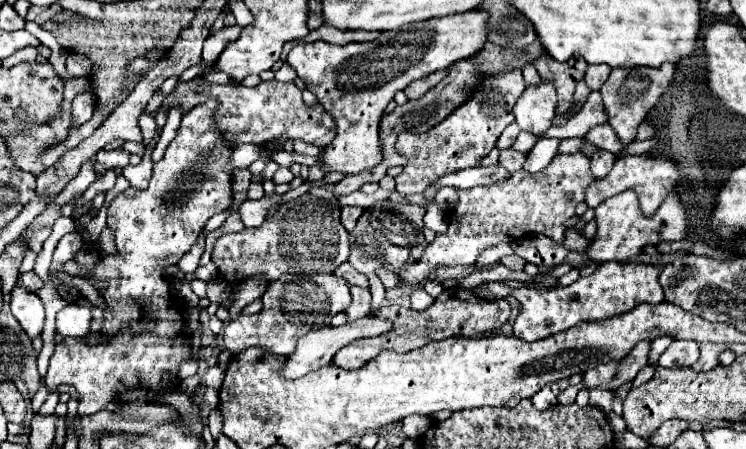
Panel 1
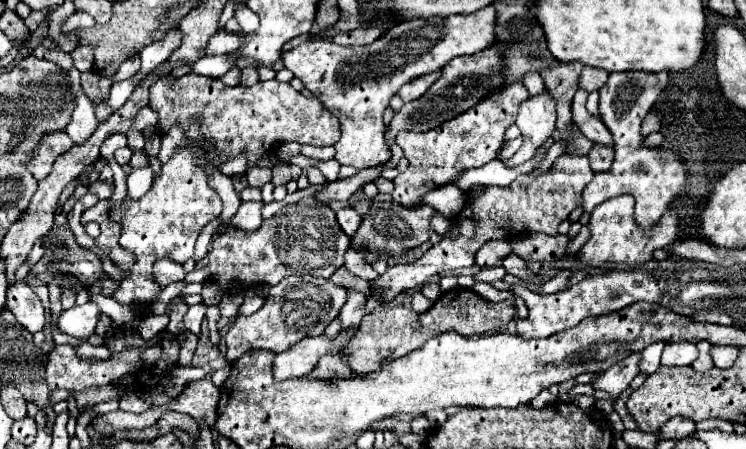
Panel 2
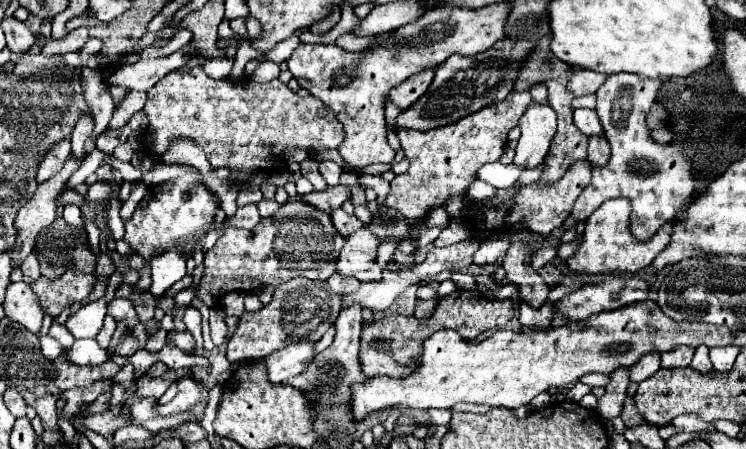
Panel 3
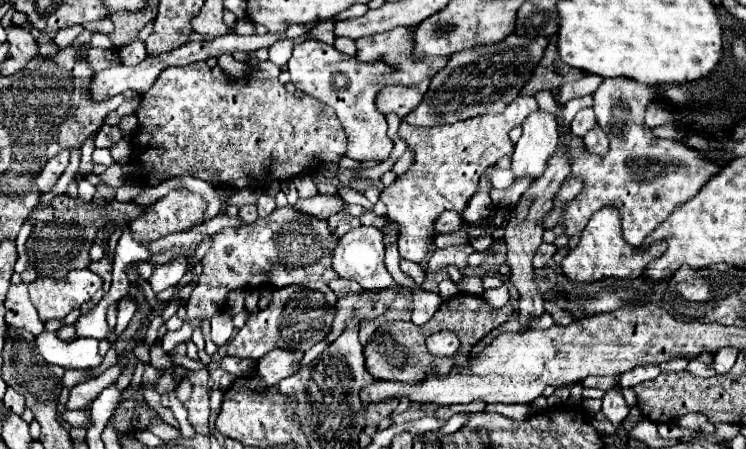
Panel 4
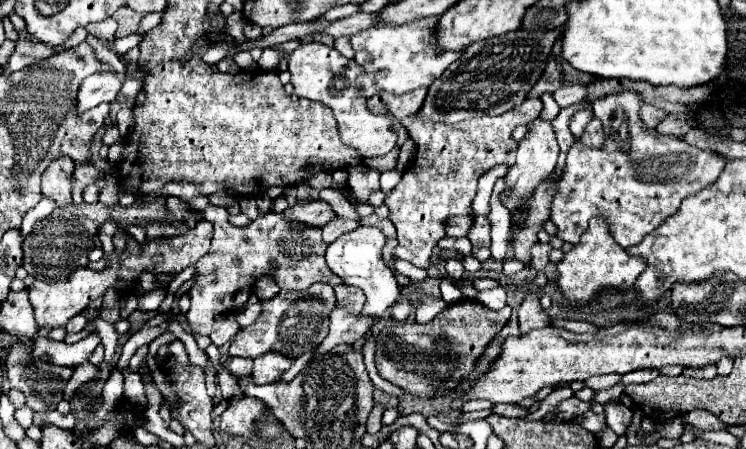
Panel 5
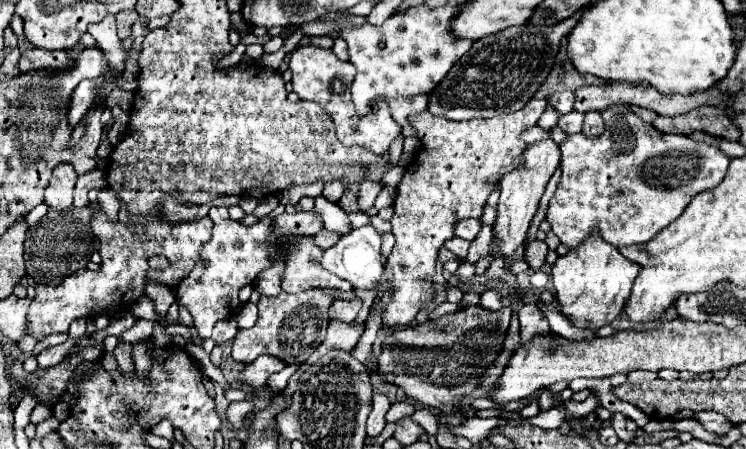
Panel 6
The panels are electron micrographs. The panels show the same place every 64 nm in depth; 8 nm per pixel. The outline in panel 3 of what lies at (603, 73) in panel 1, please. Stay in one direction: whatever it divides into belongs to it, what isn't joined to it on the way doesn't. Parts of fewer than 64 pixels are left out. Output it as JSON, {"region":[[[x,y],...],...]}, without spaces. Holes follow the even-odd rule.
{"region":[[[578,68],[570,82],[568,82],[568,90],[574,94],[574,96],[584,96],[584,94],[592,94],[596,92],[602,84],[604,84],[606,76],[602,72],[592,72],[592,70],[584,70],[584,68]]]}

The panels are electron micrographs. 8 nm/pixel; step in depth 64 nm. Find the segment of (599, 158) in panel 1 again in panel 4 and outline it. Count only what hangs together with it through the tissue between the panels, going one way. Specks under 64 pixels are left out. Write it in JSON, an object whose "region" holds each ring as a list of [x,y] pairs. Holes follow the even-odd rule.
{"region":[[[602,128],[590,130],[590,132],[584,136],[584,142],[586,142],[586,150],[588,150],[590,154],[606,156],[606,152],[608,152],[608,138],[606,138],[606,134],[602,132]]]}

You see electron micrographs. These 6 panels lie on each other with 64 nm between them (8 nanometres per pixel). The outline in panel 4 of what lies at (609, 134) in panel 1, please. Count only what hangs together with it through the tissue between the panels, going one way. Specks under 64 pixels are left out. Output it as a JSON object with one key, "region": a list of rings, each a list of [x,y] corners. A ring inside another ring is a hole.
{"region":[[[592,108],[580,110],[580,112],[574,116],[572,124],[570,124],[570,128],[572,128],[572,132],[574,132],[576,136],[584,136],[588,130],[592,130],[592,128],[596,128],[596,126],[598,126],[598,120],[596,120]]]}

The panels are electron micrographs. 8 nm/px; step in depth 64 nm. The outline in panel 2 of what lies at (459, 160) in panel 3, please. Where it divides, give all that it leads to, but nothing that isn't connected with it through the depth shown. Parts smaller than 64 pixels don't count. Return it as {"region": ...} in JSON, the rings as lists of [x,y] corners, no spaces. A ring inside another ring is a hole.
{"region":[[[516,80],[500,88],[500,92],[488,94],[488,98],[482,98],[474,108],[440,124],[438,128],[432,128],[428,132],[400,131],[396,136],[396,144],[402,148],[410,166],[406,172],[394,178],[394,202],[402,206],[414,206],[428,190],[454,182],[454,178],[460,176],[462,170],[484,166],[486,162],[494,160],[496,152],[502,148],[502,136],[506,128],[514,124],[518,106],[528,96],[530,94],[524,88],[522,80]]]}

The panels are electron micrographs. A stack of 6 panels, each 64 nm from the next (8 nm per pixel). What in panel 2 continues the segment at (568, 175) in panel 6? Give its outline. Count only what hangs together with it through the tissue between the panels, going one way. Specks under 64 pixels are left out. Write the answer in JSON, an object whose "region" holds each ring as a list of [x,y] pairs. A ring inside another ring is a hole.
{"region":[[[612,72],[608,82],[604,84],[604,88],[600,88],[600,118],[606,124],[606,128],[612,132],[614,136],[614,162],[610,166],[610,170],[600,172],[594,176],[592,184],[588,184],[582,192],[582,208],[586,212],[594,210],[596,204],[602,204],[608,198],[620,196],[620,194],[632,194],[636,198],[636,222],[644,228],[656,224],[660,220],[660,216],[664,214],[664,210],[674,202],[676,196],[684,194],[684,186],[686,186],[686,168],[680,164],[680,158],[674,152],[666,152],[666,150],[656,150],[656,148],[644,148],[642,146],[642,136],[640,136],[640,124],[646,116],[646,112],[650,112],[650,108],[654,106],[654,102],[658,100],[660,92],[668,86],[668,72]]]}

